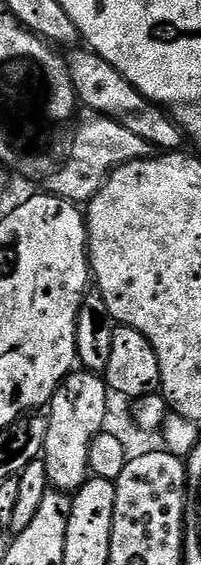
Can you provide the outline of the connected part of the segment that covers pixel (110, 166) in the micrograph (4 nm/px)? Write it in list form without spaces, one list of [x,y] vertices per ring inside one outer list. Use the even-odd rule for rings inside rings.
[[[82,112],[75,125],[73,143],[69,146],[65,164],[47,179],[48,192],[74,203],[88,203],[120,165],[138,161],[150,153],[151,146],[146,141],[127,131],[127,127],[115,123],[115,119],[102,113]]]

